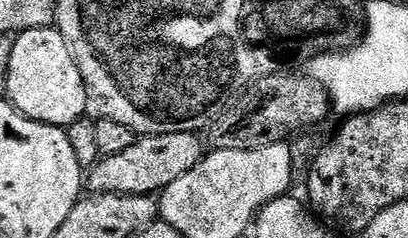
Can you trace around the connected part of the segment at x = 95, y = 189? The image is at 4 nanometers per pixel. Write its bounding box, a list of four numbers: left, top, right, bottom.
[88,133,204,195]

